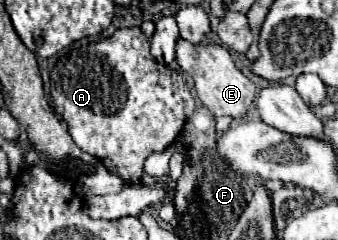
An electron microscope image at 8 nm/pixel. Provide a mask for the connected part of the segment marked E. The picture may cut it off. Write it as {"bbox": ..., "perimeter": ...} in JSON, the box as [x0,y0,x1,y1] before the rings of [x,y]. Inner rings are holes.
{"bbox":[176,40,256,120],"perimeter":[[[178,40],[176,46],[176,62],[180,64],[182,70],[192,74],[196,94],[200,102],[216,116],[230,116],[234,120],[240,120],[248,114],[254,98],[256,98],[256,88],[254,84],[234,66],[228,48],[224,46],[196,46],[184,40]]]}

